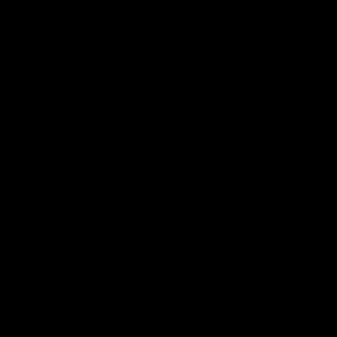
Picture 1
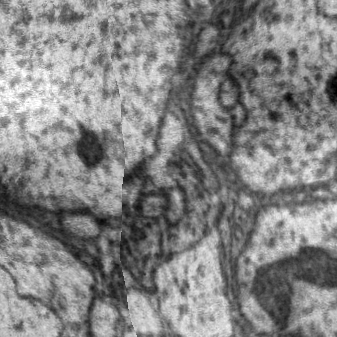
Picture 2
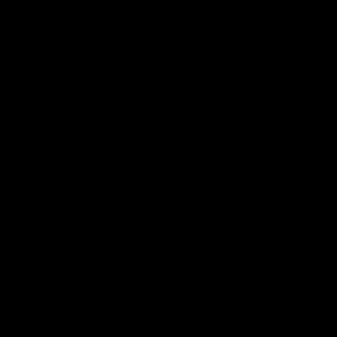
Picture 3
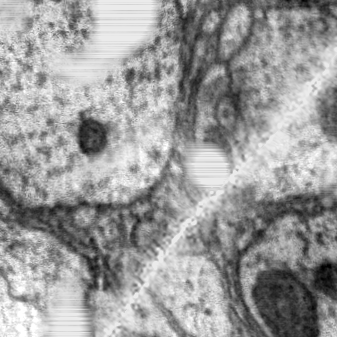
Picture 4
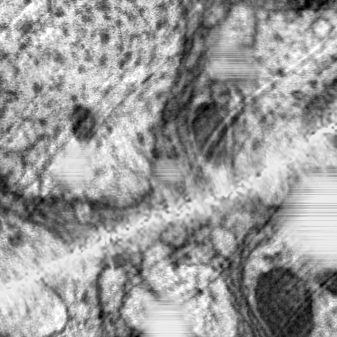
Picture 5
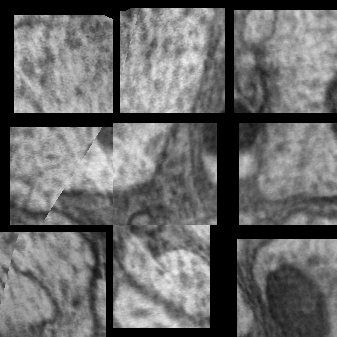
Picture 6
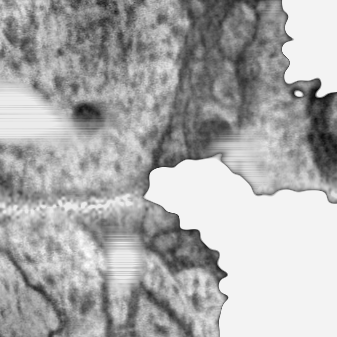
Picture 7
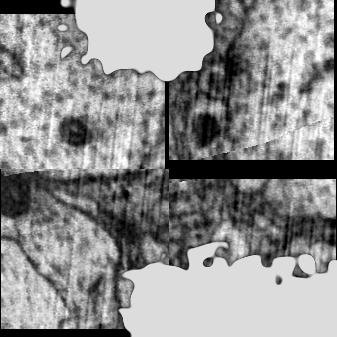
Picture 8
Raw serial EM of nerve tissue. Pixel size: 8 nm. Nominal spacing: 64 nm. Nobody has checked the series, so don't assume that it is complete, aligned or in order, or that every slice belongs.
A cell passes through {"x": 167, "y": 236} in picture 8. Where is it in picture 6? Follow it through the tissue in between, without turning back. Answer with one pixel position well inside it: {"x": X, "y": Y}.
{"x": 151, "y": 225}

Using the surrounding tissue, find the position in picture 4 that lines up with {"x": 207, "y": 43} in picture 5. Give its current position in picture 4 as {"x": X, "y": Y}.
{"x": 207, "y": 50}

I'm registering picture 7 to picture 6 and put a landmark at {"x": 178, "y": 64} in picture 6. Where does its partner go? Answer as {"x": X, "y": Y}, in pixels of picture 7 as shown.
{"x": 152, "y": 71}

